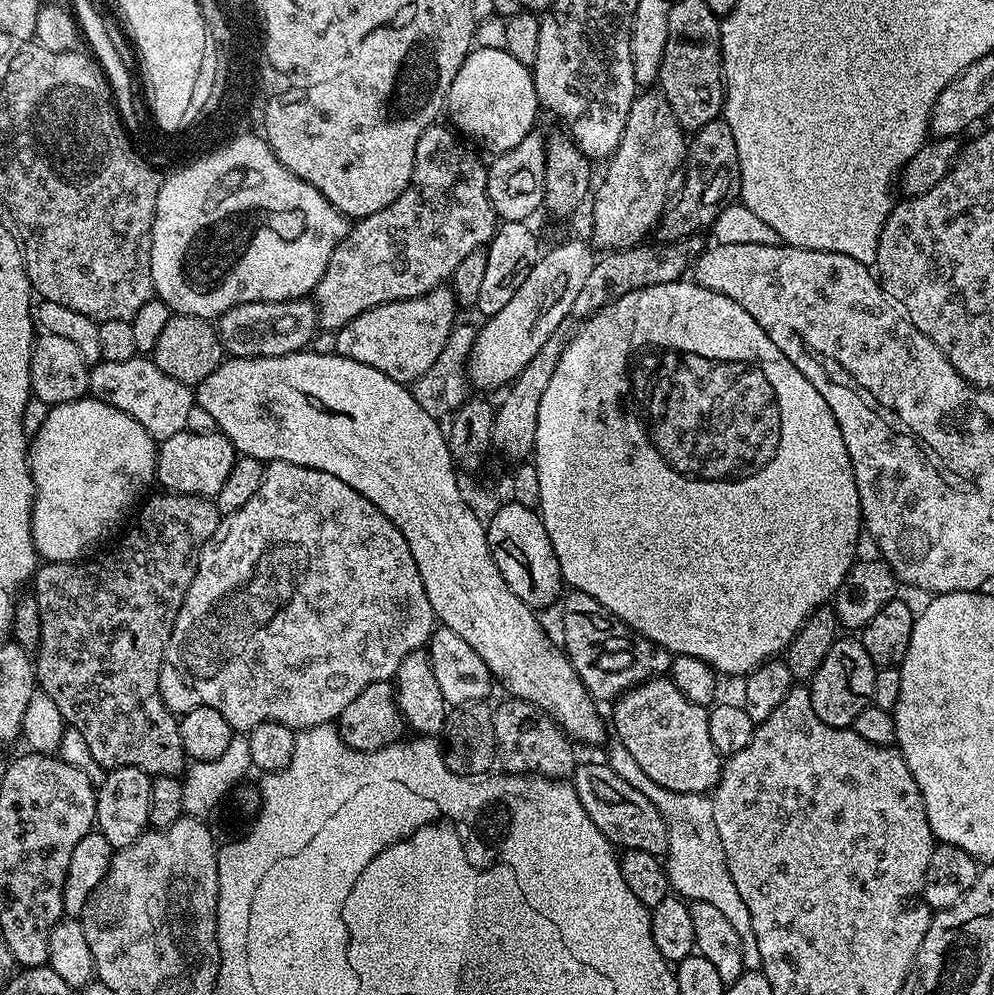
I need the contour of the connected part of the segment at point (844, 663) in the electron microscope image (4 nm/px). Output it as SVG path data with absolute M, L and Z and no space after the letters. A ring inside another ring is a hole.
M838 638L834 646L830 646L826 658L822 658L822 666L818 666L810 681L808 693L814 714L835 728L851 728L854 718L858 718L858 714L862 714L862 710L872 704L877 671L876 663L870 654L866 654L866 646L859 638Z

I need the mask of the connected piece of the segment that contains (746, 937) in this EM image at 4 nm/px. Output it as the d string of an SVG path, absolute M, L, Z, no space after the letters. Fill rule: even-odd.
M649 783L643 791L664 816L669 828L666 867L671 891L679 894L685 901L701 900L717 908L731 922L734 930L738 930L738 938L742 938L745 969L759 969L758 938L750 922L750 910L746 910L746 902L742 902L742 894L738 894L738 886L734 886L734 878L728 869L722 838L714 822L712 796L703 792L666 790L654 783Z

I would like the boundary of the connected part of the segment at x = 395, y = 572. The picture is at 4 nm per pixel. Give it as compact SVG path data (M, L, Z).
M271 461L264 469L262 486L238 510L227 513L221 519L218 530L204 544L200 551L200 565L192 579L190 590L178 610L178 618L172 627L168 645L164 651L164 661L160 667L160 697L168 711L183 714L198 706L210 706L230 722L237 733L247 734L262 722L273 720L285 724L293 730L313 728L319 724L335 721L370 686L379 680L391 681L406 654L423 649L429 643L434 631L434 617L430 598L422 586L418 566L410 554L406 538L361 492L346 486L342 478L314 470L306 466L294 466L290 462Z

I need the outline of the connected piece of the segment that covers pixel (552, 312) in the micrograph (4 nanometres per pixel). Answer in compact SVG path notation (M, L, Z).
M568 240L565 244L550 249L549 252L547 249L536 261L530 274L526 274L526 282L522 282L522 286L518 286L514 298L510 298L510 302L506 302L506 306L502 306L502 310L498 310L498 314L487 317L483 321L484 325L479 325L467 363L467 383L472 388L474 386L476 390L500 387L503 389L505 386L511 385L516 375L526 366L526 362L530 362L530 358L534 358L534 354L538 354L538 350L542 350L546 338L550 338L550 334L561 331L563 324L560 323L572 316L574 298L578 298L582 286L586 286L586 278L590 278L590 270L594 270L598 259L597 253L587 243L585 244L580 240Z

